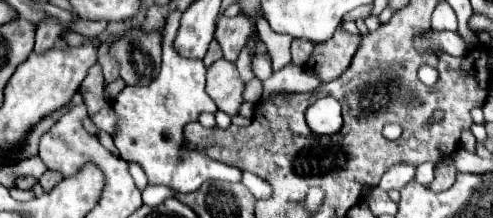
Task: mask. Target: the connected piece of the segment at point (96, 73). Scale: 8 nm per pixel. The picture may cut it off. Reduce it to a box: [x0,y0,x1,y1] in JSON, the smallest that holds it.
[80,61,108,117]

